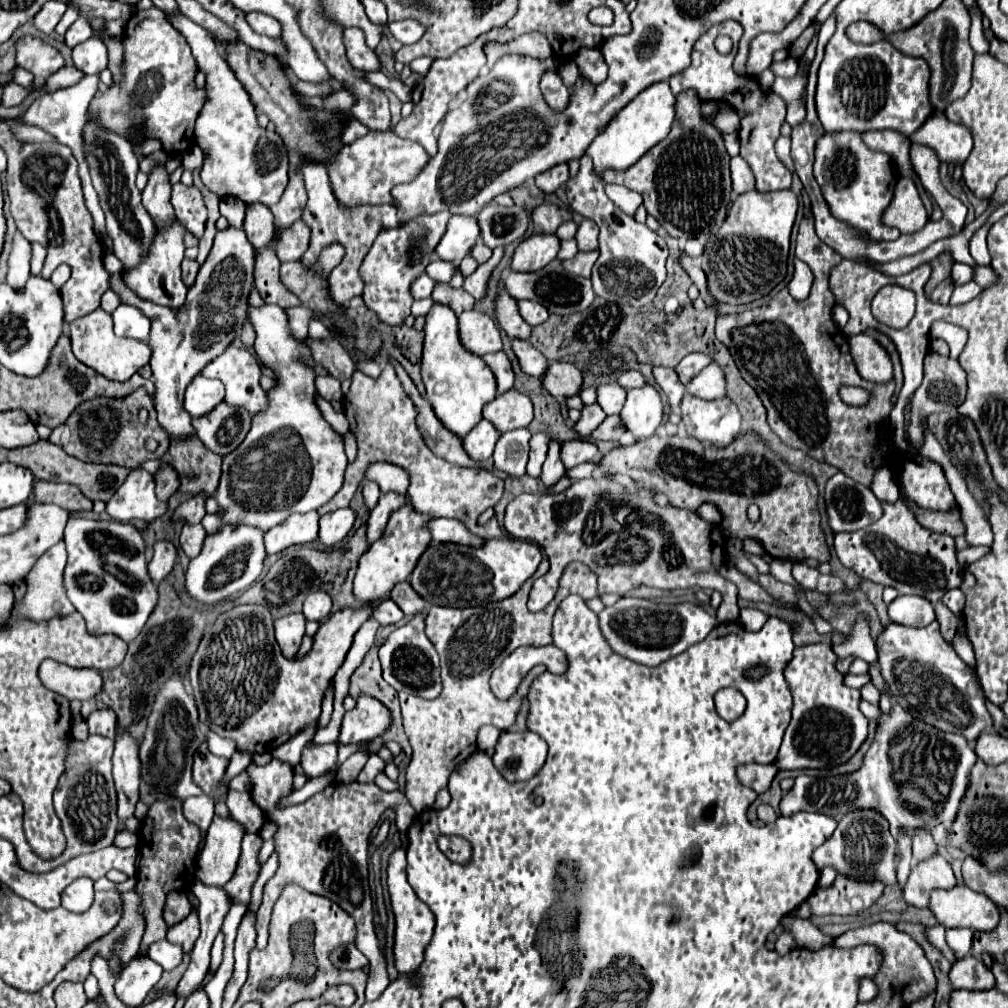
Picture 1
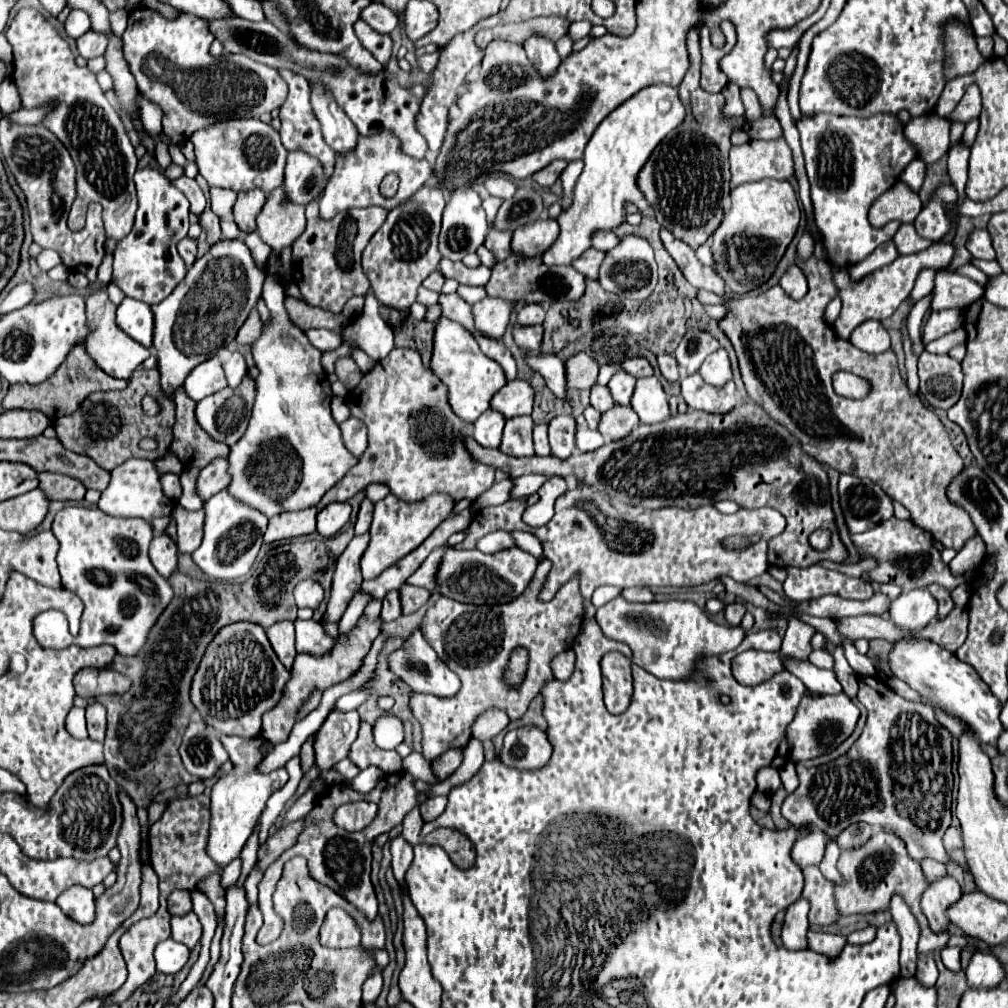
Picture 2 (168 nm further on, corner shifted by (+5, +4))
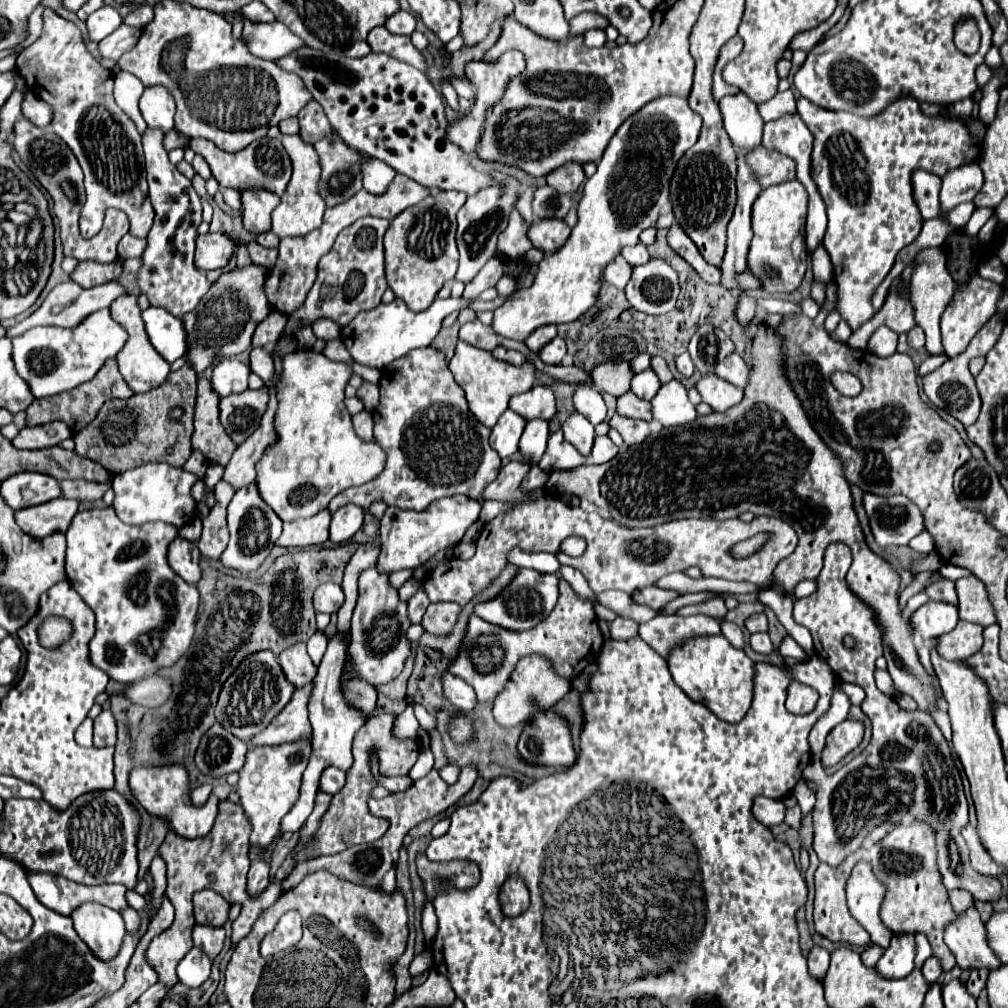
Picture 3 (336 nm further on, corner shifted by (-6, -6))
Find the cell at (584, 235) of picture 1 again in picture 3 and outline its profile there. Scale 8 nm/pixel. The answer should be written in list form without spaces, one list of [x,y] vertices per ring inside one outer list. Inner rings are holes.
[[[643,244],[627,246],[625,250],[621,250],[621,256],[623,256],[631,266],[639,266],[639,264],[645,264],[647,260],[651,260],[651,254],[647,252],[647,248],[645,248]]]

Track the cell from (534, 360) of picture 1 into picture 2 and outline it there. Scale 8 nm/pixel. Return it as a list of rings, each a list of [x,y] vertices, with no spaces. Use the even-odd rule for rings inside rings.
[[[528,354],[526,362],[530,368],[536,368],[536,372],[540,372],[548,384],[548,388],[558,396],[558,398],[566,398],[568,396],[568,388],[566,388],[566,366],[560,358],[556,356],[546,356],[546,354]]]

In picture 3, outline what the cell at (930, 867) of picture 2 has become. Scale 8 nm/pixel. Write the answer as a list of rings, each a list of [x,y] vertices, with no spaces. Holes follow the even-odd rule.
[[[949,890],[949,900],[951,900],[955,912],[963,912],[967,906],[973,904],[973,896],[965,890]]]

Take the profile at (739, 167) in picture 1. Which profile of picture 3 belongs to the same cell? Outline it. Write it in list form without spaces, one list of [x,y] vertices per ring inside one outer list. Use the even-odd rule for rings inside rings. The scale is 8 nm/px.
[[[759,146],[747,154],[747,164],[759,180],[761,188],[769,188],[773,184],[783,184],[795,178],[795,162],[775,150],[765,150]]]

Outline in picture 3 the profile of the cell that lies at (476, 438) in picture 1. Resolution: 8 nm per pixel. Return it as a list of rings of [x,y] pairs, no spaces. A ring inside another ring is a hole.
[[[505,410],[501,418],[497,420],[497,424],[491,428],[489,444],[501,458],[509,458],[517,452],[517,444],[519,444],[523,426],[525,426],[525,420],[519,414]]]

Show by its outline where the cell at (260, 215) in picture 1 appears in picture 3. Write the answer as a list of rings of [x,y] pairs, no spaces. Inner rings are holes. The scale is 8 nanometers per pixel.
[[[243,190],[243,224],[253,234],[259,236],[271,230],[271,212],[275,210],[279,196],[267,190]]]

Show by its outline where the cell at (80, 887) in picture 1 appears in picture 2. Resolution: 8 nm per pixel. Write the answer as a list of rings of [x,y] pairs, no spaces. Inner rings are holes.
[[[70,886],[66,892],[62,892],[62,896],[58,896],[56,904],[68,918],[72,918],[78,924],[92,924],[96,918],[94,894],[88,888]]]

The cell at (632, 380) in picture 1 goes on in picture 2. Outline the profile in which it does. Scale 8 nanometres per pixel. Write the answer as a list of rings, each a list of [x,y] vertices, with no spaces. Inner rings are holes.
[[[634,356],[634,358],[626,358],[622,362],[622,368],[630,374],[634,374],[636,378],[642,378],[642,376],[652,376],[654,374],[654,368],[650,366],[650,362],[646,358],[640,358],[640,356]]]

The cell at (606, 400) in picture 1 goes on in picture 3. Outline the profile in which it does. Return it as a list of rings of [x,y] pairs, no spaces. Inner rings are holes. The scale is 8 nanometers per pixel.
[[[651,368],[643,370],[641,374],[637,374],[637,376],[633,378],[633,382],[631,382],[631,392],[637,394],[639,398],[643,398],[643,400],[651,400],[651,398],[657,394],[659,388],[661,388],[661,382],[659,382],[659,378],[653,374]]]

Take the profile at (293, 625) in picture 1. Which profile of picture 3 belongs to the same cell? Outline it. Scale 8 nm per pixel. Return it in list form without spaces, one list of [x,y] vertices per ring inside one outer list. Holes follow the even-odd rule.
[[[293,644],[285,652],[281,652],[279,664],[281,664],[287,680],[293,682],[295,688],[309,684],[317,674],[317,668],[305,650],[305,644]]]

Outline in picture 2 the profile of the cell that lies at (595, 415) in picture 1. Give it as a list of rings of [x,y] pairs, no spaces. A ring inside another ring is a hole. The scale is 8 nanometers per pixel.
[[[594,386],[592,388],[592,394],[590,394],[590,404],[596,408],[596,410],[600,410],[600,412],[606,412],[608,408],[612,408],[616,402],[614,402],[614,398],[612,398],[612,394],[610,394],[610,388],[608,386]]]

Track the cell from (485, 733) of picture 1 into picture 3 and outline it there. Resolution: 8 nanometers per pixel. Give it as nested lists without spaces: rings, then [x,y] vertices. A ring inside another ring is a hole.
[[[527,656],[517,664],[505,690],[495,698],[495,706],[493,706],[495,722],[499,726],[525,724],[535,712],[549,710],[555,702],[559,702],[569,692],[569,688],[571,688],[571,682],[557,676],[553,672],[553,666],[549,660],[545,660],[541,656]]]

